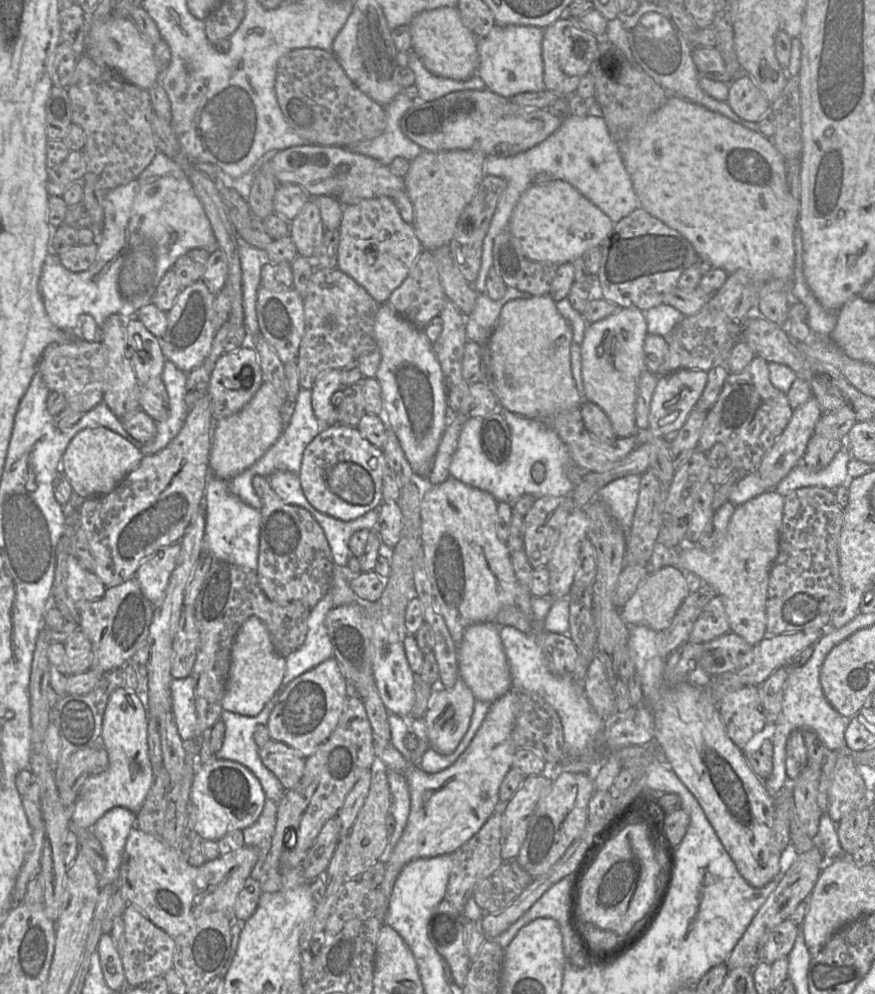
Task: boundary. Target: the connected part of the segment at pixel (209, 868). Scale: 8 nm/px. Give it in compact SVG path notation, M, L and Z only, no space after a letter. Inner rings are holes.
M134 825L128 835L119 870L119 889L128 901L139 908L157 927L173 939L193 927L196 920L205 914L222 911L230 921L234 916L234 907L240 891L257 863L257 850L244 846L239 850L207 861L194 867L175 849L166 845L159 836L151 835Z

